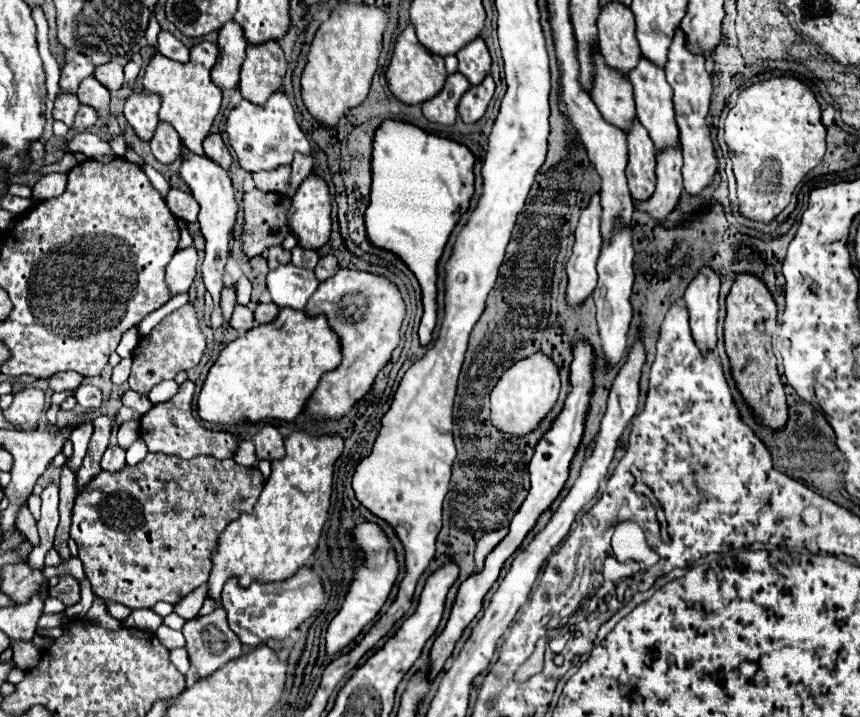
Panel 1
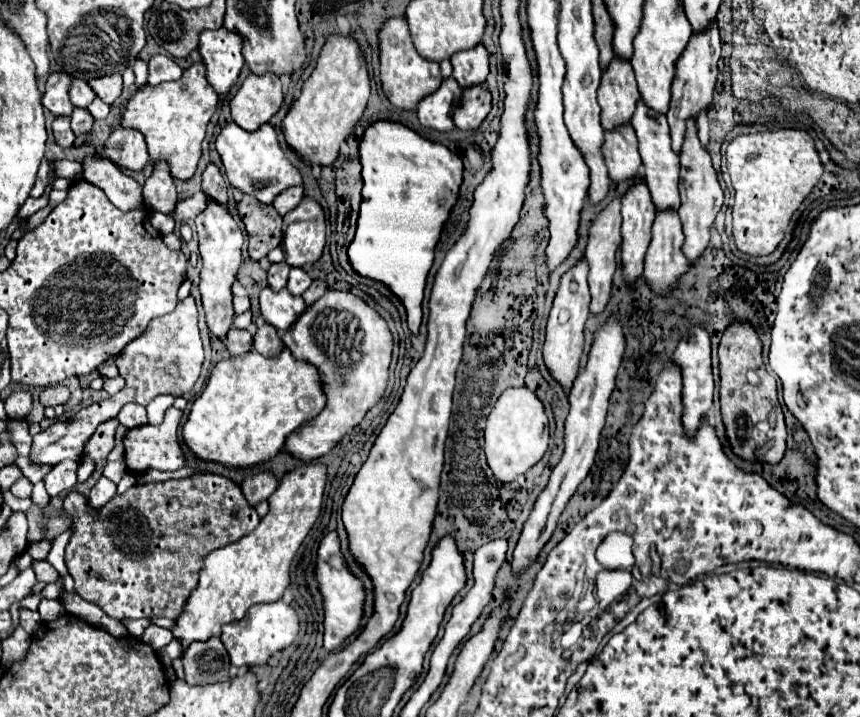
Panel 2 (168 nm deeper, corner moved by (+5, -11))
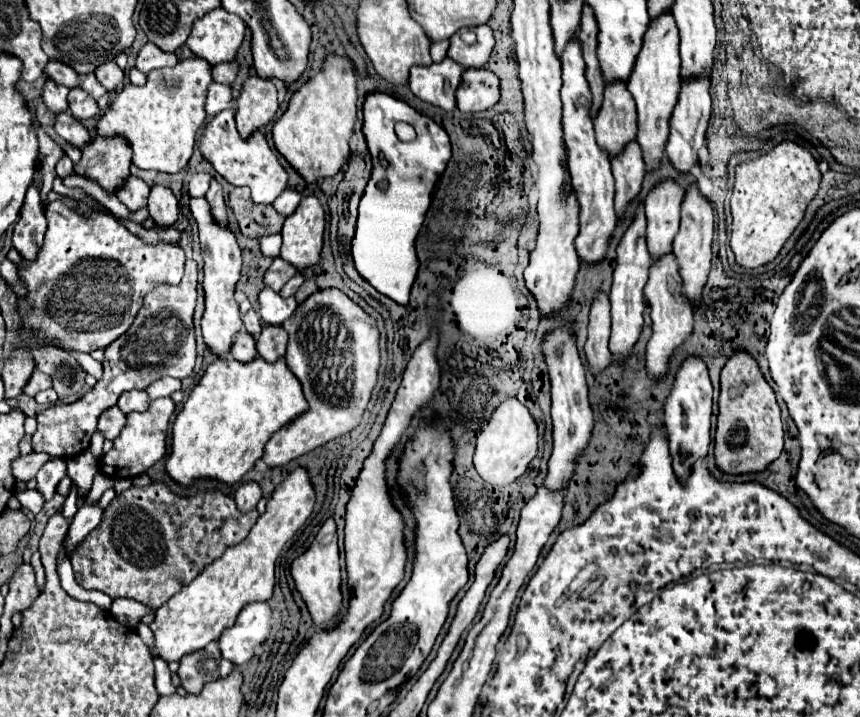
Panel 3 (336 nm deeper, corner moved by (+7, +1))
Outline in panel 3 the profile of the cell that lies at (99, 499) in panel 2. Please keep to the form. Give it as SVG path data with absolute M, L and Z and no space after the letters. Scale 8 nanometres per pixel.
M87 502L77 510L67 532L67 552L71 552L101 522L101 516L103 516L103 510L99 502Z

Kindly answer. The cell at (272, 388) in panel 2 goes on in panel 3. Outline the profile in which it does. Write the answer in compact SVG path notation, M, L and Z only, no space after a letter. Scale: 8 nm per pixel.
M257 356L251 364L217 358L205 370L173 424L173 446L165 468L183 486L189 486L195 478L235 484L263 456L269 438L307 408L301 382L293 376L285 358L267 362Z

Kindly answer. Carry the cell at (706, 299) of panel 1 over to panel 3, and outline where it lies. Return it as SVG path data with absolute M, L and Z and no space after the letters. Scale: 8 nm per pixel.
M687 356L683 360L683 364L679 366L675 380L673 380L673 388L671 394L667 398L665 404L665 426L669 432L669 446L671 446L671 454L673 454L673 468L677 472L679 480L685 480L691 464L699 458L707 456L709 450L709 428L711 428L711 394L713 394L713 386L709 380L709 372L707 372L707 364L693 356Z

